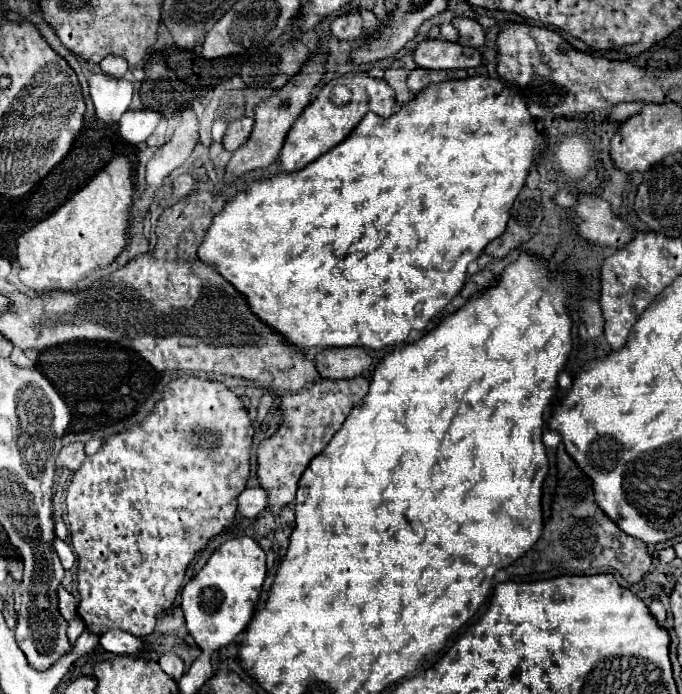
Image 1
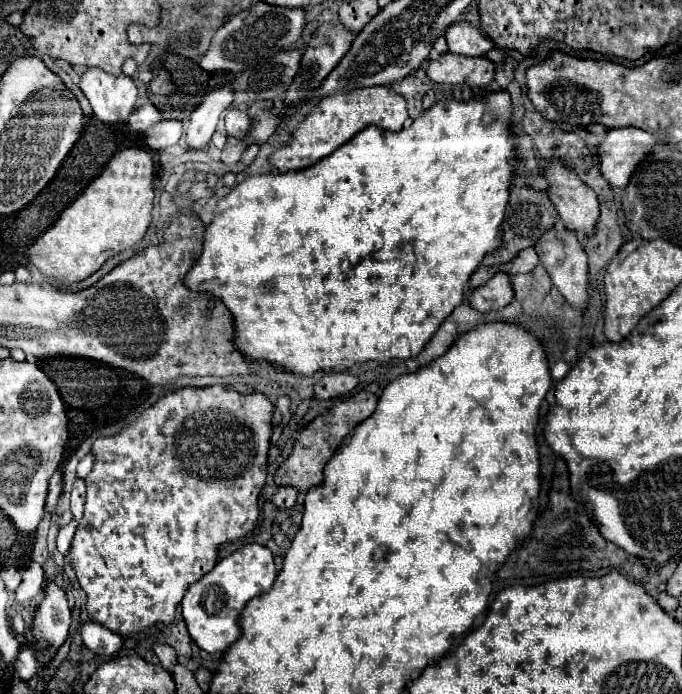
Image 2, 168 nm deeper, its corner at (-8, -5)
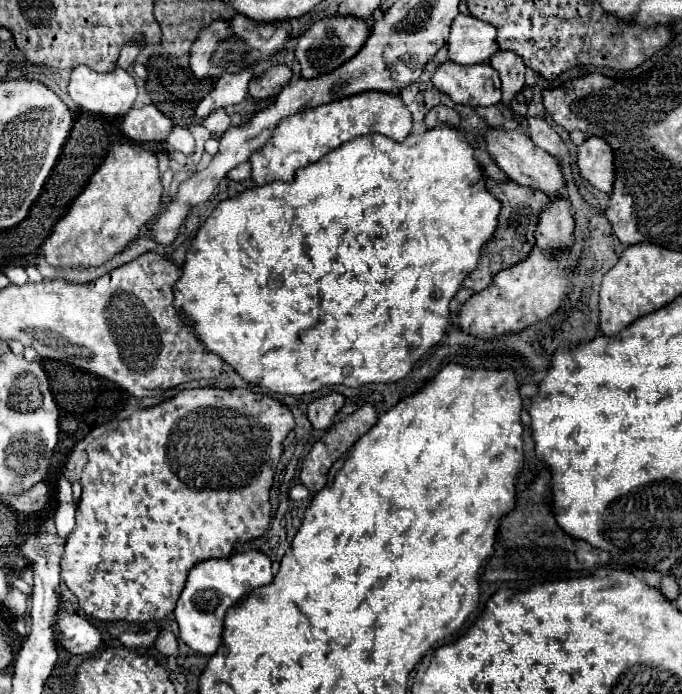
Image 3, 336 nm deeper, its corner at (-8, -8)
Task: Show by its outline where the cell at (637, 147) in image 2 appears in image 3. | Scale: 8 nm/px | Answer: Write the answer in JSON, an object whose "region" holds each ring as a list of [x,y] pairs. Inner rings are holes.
{"region":[[[596,136],[586,138],[586,142],[578,146],[576,166],[582,178],[596,190],[606,194],[612,192],[614,162],[612,162],[612,150],[606,140],[600,140]]]}

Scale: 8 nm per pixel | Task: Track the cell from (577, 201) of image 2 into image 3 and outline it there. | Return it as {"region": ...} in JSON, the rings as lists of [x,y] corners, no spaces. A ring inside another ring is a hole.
{"region":[[[488,128],[482,136],[488,144],[488,154],[498,164],[498,168],[514,182],[540,188],[544,194],[560,196],[560,188],[564,186],[564,178],[558,166],[558,160],[546,154],[542,148],[534,146],[534,142],[524,134],[524,130],[504,130],[504,128]]]}

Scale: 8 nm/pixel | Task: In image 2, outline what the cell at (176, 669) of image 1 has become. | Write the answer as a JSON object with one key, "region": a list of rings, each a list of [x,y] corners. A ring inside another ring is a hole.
{"region":[[[154,645],[154,653],[158,655],[164,669],[174,669],[178,665],[178,655],[170,645]]]}

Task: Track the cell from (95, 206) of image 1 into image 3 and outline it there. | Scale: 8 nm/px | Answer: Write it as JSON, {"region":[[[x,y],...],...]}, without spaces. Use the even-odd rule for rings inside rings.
{"region":[[[116,143],[88,180],[86,190],[72,202],[68,214],[56,222],[42,254],[52,266],[100,266],[122,252],[158,212],[162,212],[158,158],[138,144]]]}

